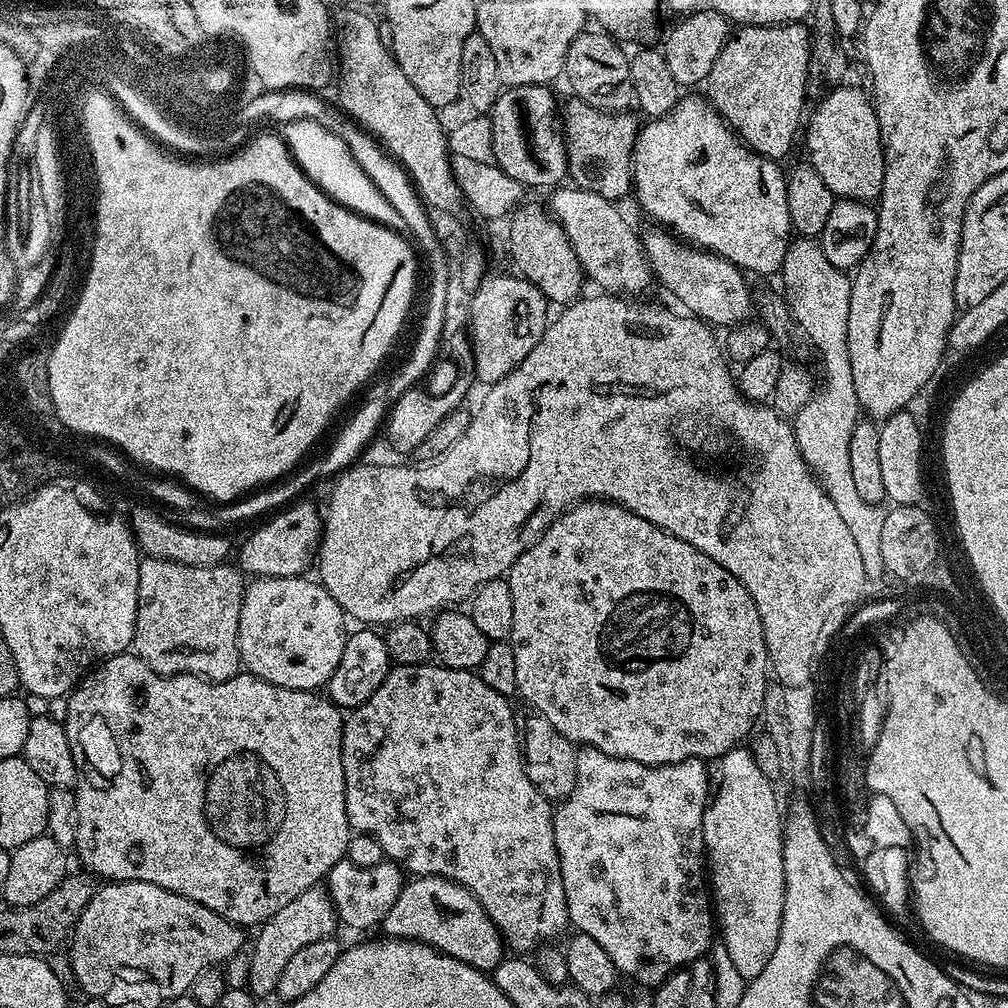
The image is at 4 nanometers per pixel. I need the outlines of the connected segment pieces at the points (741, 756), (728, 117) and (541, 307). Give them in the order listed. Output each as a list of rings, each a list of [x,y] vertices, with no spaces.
[[[747,747],[731,748],[727,754],[719,757],[716,766],[714,787],[704,811],[704,851],[706,872],[710,877],[710,900],[714,905],[714,920],[723,949],[742,978],[749,981],[766,970],[766,962],[770,962],[770,954],[774,954],[774,946],[778,946],[782,930],[784,821],[782,808],[780,812],[776,792],[772,789],[775,788],[773,781],[758,770],[758,762],[754,762]]]
[[[803,23],[741,27],[728,37],[708,74],[706,99],[753,152],[781,161],[798,140],[806,116],[804,91],[810,88],[810,62],[811,38]]]
[[[519,274],[511,275],[489,275],[481,280],[480,285],[471,293],[472,301],[468,304],[469,329],[467,328],[467,331],[470,333],[472,363],[474,373],[476,372],[477,378],[484,383],[484,386],[497,384],[499,380],[506,378],[506,374],[510,374],[510,370],[514,370],[520,365],[522,358],[526,358],[526,354],[530,354],[530,350],[534,350],[538,338],[542,338],[550,319],[550,311],[548,312],[550,301],[544,297],[542,290],[538,290],[538,286],[534,286]]]

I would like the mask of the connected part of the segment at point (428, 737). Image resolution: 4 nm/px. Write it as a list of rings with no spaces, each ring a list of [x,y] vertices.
[[[439,662],[427,664],[396,664],[389,667],[386,678],[362,706],[347,713],[342,734],[342,774],[346,778],[346,818],[353,833],[369,835],[378,842],[385,857],[400,865],[405,873],[413,877],[445,876],[448,880],[460,884],[482,902],[486,914],[498,926],[505,945],[513,953],[528,954],[555,941],[555,936],[563,937],[564,928],[569,927],[566,894],[562,890],[560,877],[560,859],[554,846],[554,826],[552,825],[553,805],[547,796],[541,794],[530,782],[524,769],[522,741],[518,735],[518,716],[512,713],[509,697],[490,690],[486,682],[475,671],[467,668],[445,668]]]

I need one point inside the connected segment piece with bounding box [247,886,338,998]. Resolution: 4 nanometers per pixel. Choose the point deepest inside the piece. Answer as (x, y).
(310, 917)

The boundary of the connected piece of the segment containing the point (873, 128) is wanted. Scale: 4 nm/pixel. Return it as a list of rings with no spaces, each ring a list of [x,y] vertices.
[[[846,87],[825,91],[820,105],[813,112],[811,109],[802,136],[802,140],[808,143],[806,160],[818,170],[822,182],[830,186],[833,197],[876,202],[884,181],[884,143],[880,137],[876,106],[865,89],[863,92],[860,88]]]

